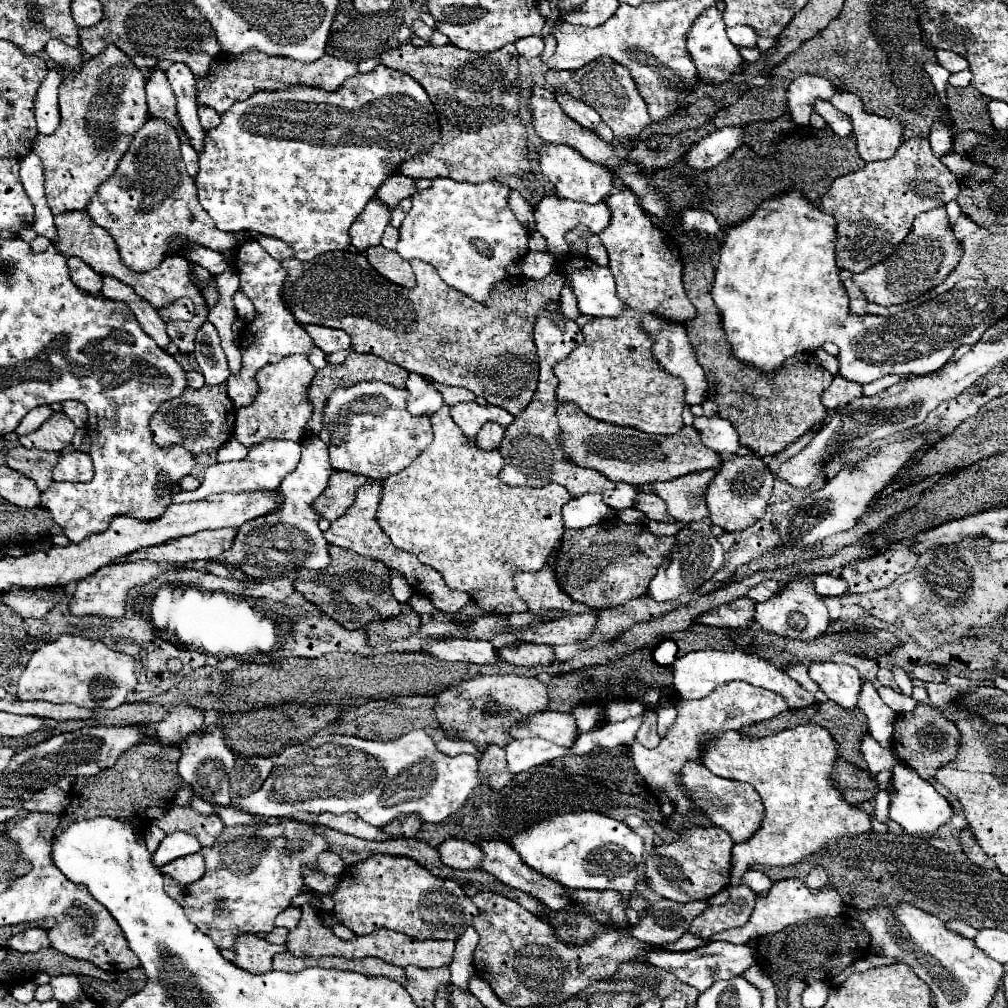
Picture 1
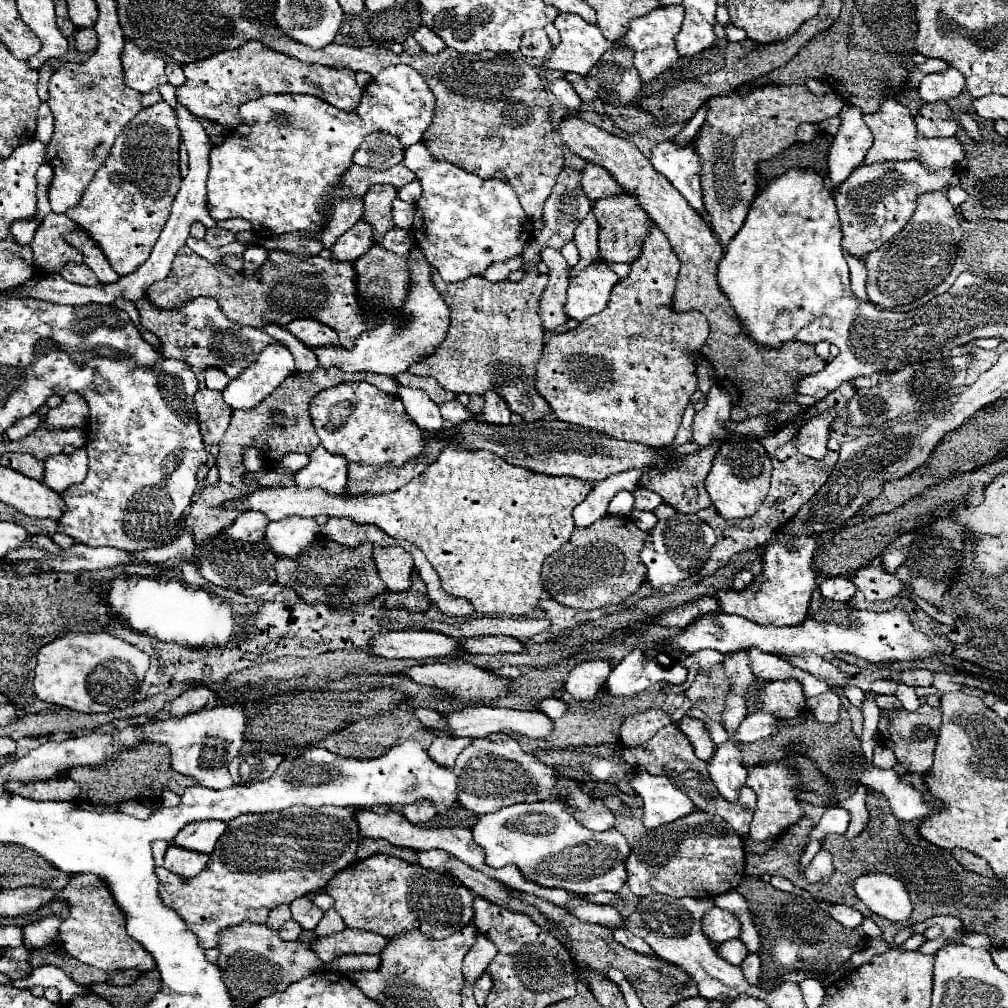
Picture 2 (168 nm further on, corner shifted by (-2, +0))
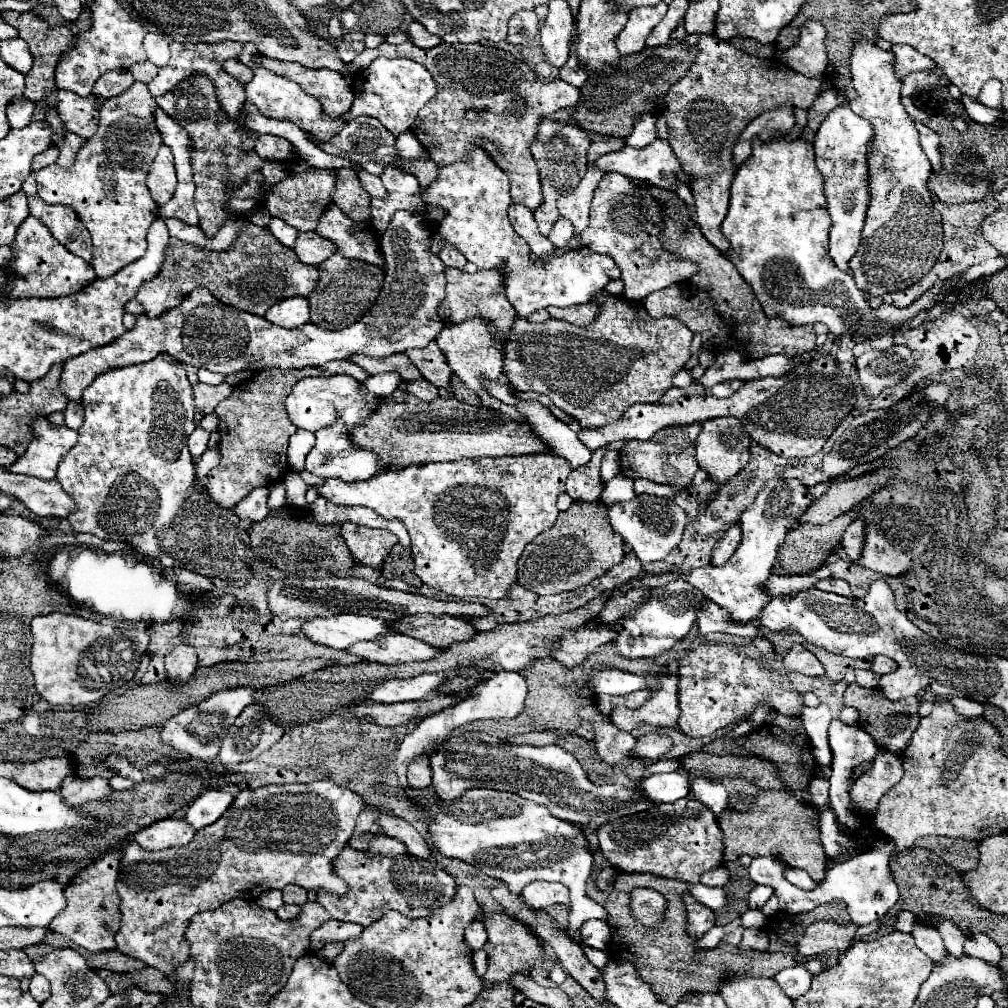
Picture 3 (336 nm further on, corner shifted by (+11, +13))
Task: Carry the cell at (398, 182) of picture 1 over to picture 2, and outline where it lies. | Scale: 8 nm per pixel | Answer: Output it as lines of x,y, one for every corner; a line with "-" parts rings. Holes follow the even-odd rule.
388,184
370,186
366,196
362,196
362,202
364,202
362,220
374,228
372,240
376,244
380,244
384,234
394,228
394,222
392,222
392,200
394,198
396,198
396,188

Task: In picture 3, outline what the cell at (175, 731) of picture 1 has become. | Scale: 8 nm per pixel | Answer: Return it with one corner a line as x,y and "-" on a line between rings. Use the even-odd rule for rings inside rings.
177,645
165,655
165,669
169,681
187,681
197,669
197,655
187,645

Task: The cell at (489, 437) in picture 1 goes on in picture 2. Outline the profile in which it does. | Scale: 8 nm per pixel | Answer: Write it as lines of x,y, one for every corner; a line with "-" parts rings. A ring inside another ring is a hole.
486,392
484,394
484,400
486,400
486,406
484,406
484,414
482,418
486,418
486,422
492,422
492,424
506,424
510,422
510,408
508,404
504,402
504,398
496,392

